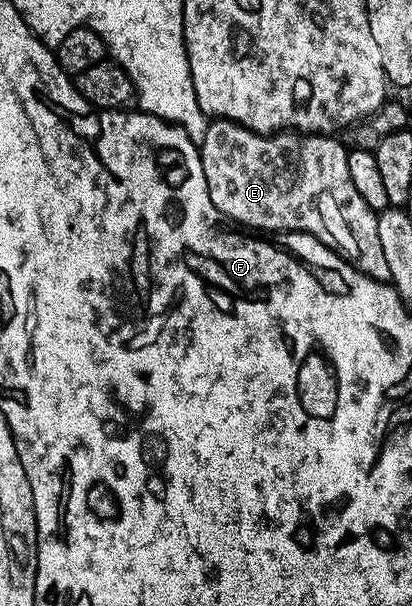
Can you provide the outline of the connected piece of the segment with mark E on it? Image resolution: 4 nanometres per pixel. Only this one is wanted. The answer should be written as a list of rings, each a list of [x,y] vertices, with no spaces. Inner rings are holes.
[[[217,118],[209,121],[206,128],[206,136],[198,143],[200,159],[202,160],[202,172],[206,172],[206,188],[214,208],[233,223],[247,226],[261,232],[287,232],[296,230],[299,234],[313,234],[319,242],[330,247],[342,260],[350,263],[355,270],[370,276],[379,282],[386,282],[390,279],[390,267],[386,265],[386,256],[382,253],[382,244],[378,241],[378,214],[358,196],[354,184],[350,180],[350,164],[348,163],[348,147],[344,145],[339,137],[327,134],[306,134],[303,132],[277,132],[275,134],[256,134],[252,130],[247,130],[244,126],[239,126],[229,118]]]

